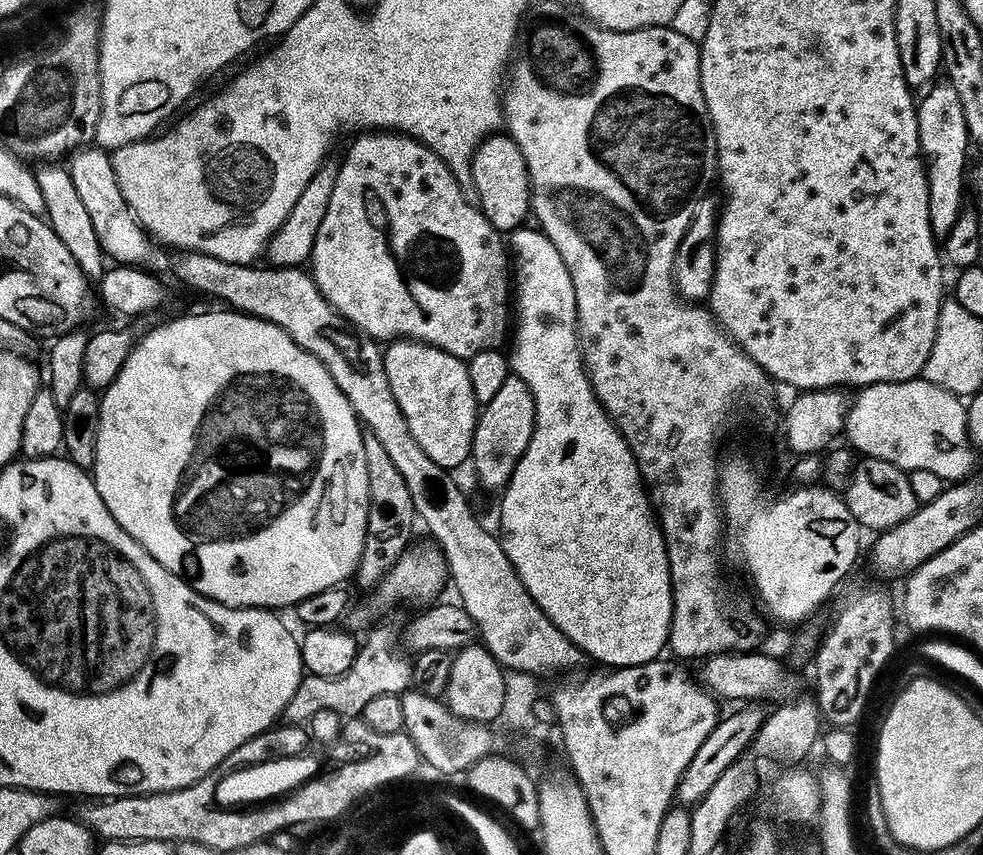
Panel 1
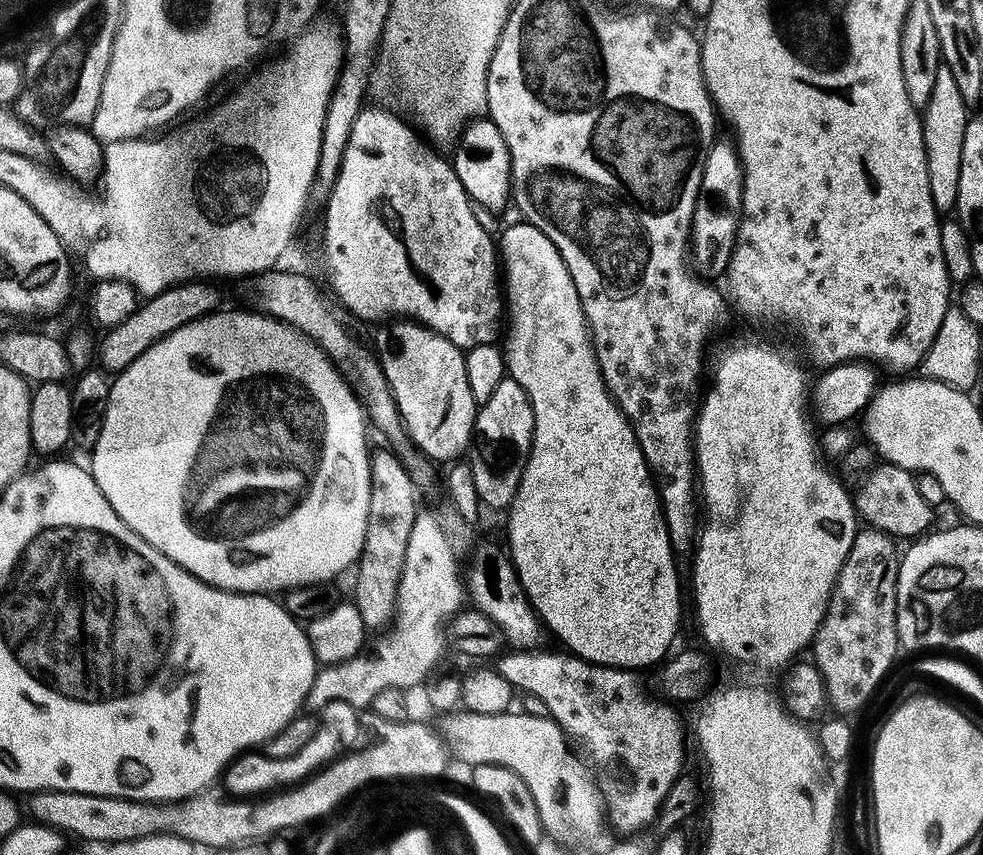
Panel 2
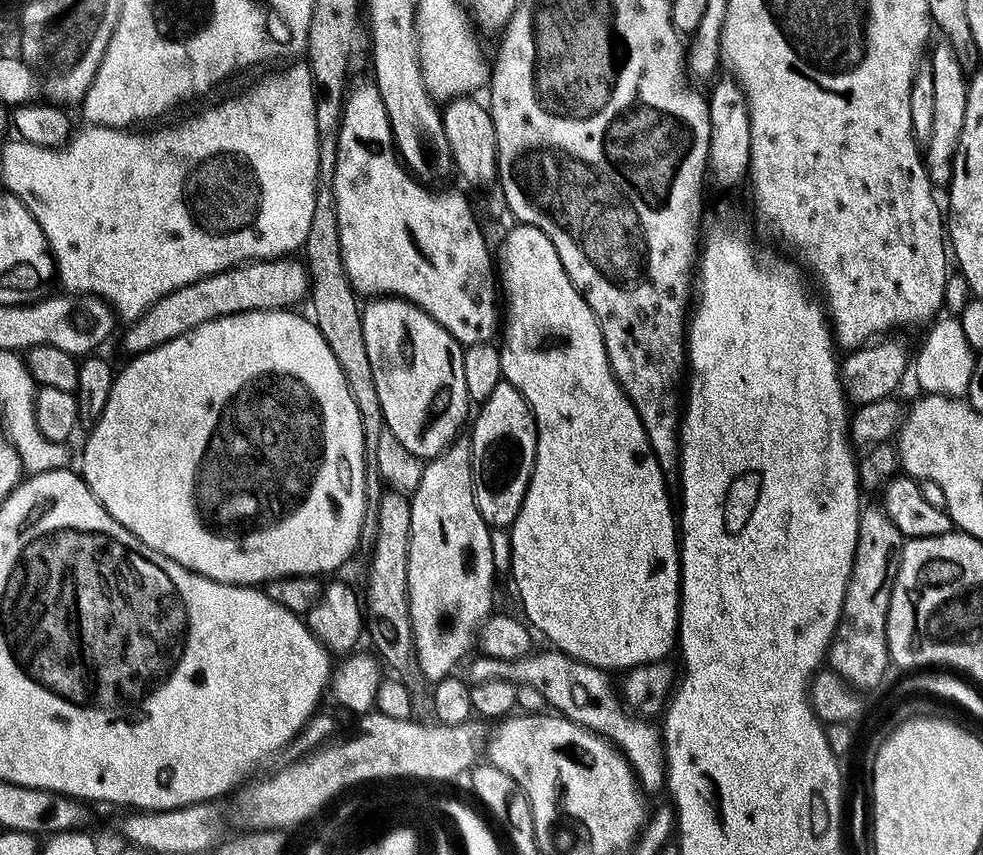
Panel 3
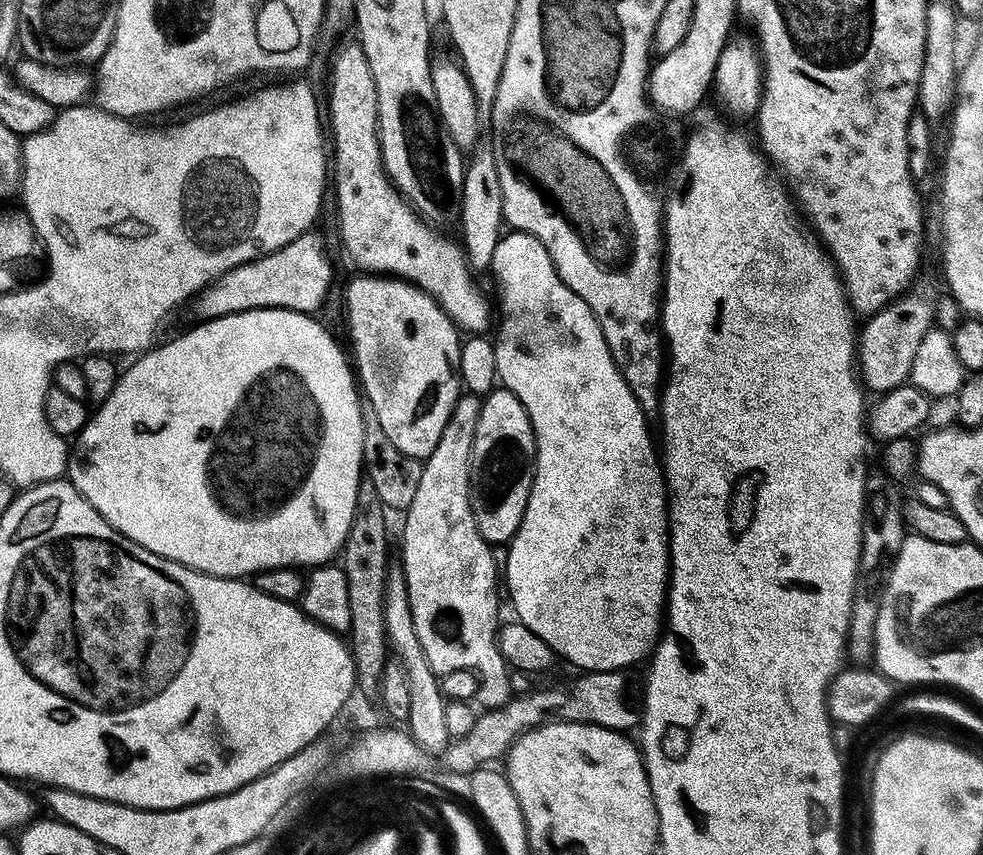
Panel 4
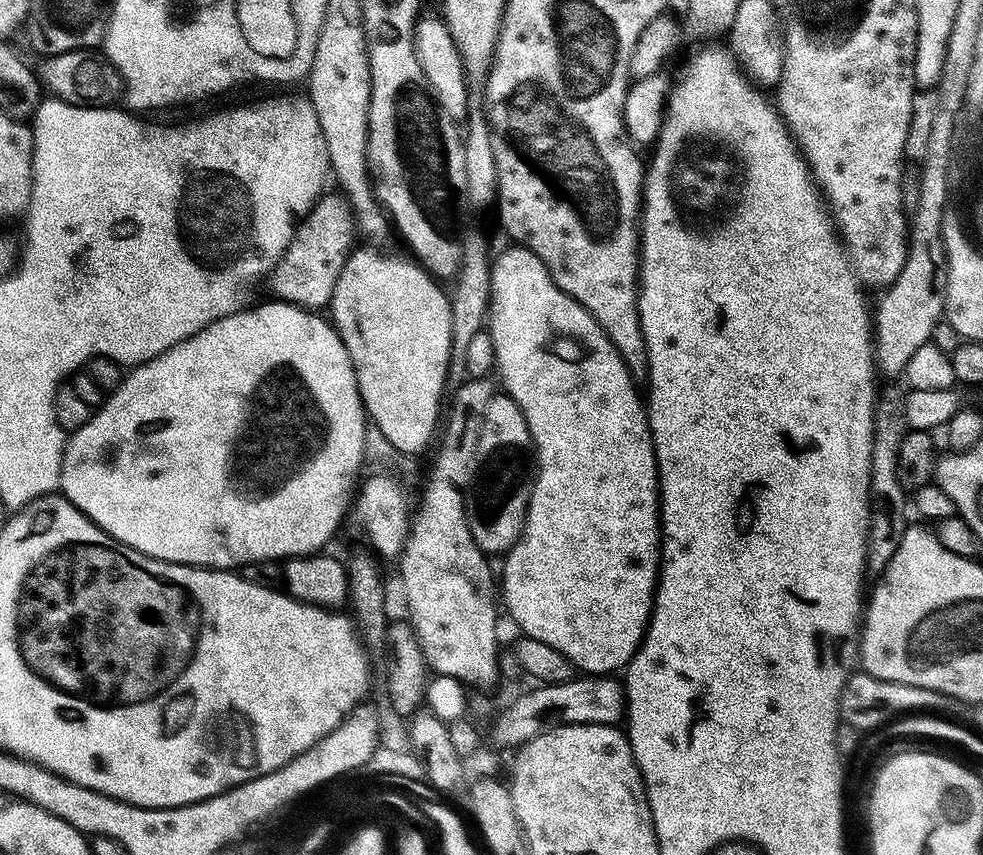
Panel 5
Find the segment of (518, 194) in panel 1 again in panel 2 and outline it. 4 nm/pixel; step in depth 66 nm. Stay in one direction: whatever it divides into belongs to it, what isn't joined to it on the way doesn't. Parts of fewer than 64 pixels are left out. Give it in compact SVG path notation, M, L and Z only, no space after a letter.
M491 118L473 119L464 129L455 148L454 167L468 192L469 200L488 212L502 211L510 204L512 196L512 155L496 123Z

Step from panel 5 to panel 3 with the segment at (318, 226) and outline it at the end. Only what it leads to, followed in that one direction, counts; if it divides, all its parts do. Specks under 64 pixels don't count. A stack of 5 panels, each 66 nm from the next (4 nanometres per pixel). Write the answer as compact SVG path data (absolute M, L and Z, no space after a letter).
M257 258L213 276L190 282L170 294L160 296L149 308L127 325L124 348L128 354L151 352L168 340L185 336L191 328L239 312L288 310L309 295L308 269L296 258Z

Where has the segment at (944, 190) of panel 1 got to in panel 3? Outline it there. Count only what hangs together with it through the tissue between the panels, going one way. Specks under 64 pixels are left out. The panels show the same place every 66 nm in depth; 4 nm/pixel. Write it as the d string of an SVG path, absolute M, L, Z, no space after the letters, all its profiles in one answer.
M941 42L930 61L932 81L934 82L934 110L932 111L931 134L926 138L924 146L924 161L927 176L935 187L949 185L952 174L952 162L961 134L965 101L967 100L966 73L960 68L952 47L947 42Z

